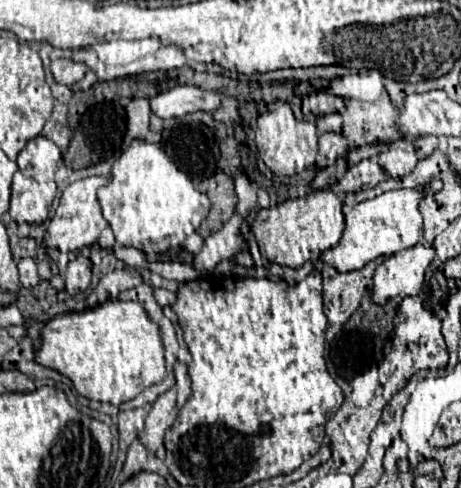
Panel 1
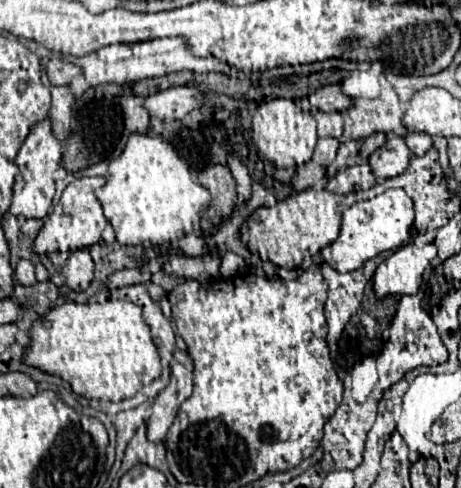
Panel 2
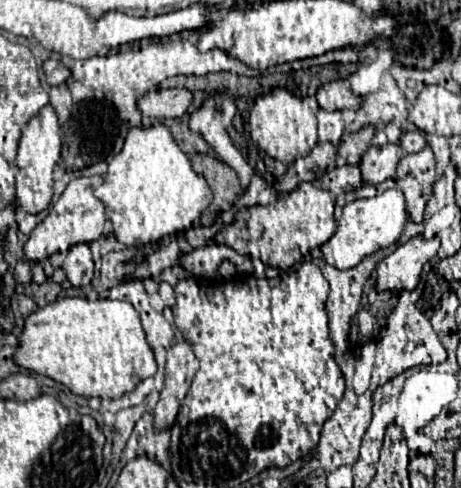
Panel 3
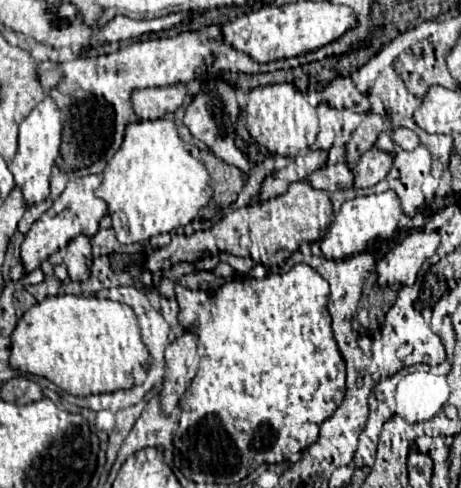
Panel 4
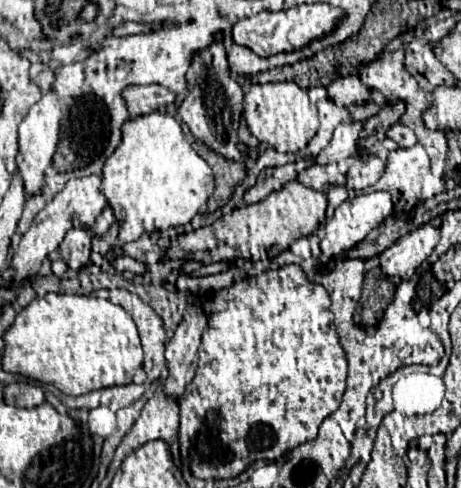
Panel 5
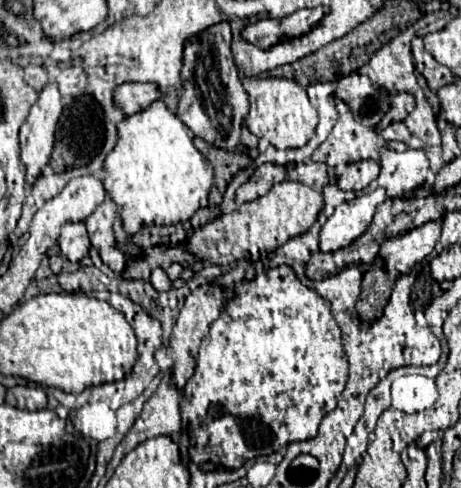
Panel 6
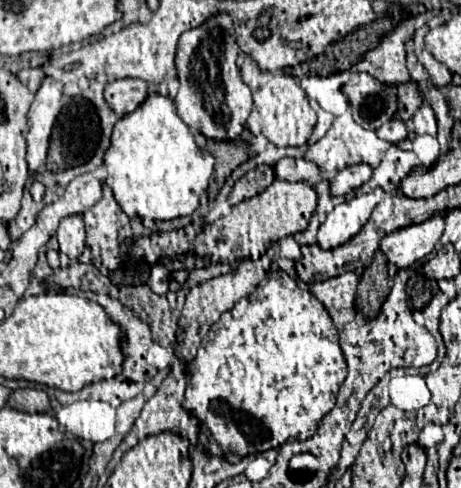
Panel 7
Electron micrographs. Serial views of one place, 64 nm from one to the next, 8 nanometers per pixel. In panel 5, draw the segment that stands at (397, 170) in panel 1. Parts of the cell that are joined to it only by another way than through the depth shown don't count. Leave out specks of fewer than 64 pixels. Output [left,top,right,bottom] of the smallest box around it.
[346,154,386,190]

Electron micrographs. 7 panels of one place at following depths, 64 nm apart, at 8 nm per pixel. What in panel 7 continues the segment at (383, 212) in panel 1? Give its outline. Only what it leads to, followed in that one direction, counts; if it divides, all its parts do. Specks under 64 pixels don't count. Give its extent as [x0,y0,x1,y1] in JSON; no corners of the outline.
[318,188,384,250]

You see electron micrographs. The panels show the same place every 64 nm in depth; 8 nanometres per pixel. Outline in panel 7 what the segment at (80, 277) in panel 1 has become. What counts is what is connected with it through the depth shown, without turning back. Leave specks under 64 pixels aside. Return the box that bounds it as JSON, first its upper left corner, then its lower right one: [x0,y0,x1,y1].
[56,216,86,260]

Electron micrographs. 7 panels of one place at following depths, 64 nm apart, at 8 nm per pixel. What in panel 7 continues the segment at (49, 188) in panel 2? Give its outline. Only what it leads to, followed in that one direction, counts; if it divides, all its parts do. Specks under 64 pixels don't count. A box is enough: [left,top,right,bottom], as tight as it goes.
[24,78,62,174]

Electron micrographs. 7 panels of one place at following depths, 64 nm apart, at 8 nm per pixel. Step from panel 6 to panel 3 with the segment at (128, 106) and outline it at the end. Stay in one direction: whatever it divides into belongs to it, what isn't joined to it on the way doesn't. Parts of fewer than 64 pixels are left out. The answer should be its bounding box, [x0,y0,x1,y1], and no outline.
[138,88,194,120]

